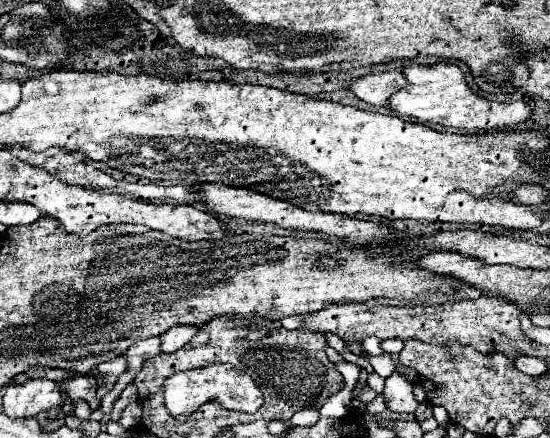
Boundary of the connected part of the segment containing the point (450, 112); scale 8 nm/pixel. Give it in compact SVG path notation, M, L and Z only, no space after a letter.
M438 62L438 64L410 64L402 68L402 74L406 78L406 88L394 92L388 98L388 106L400 114L402 118L414 118L418 122L434 122L444 124L448 128L464 128L468 132L472 130L506 130L514 128L516 124L526 122L530 116L530 106L520 102L490 102L480 96L476 96L464 82L462 70L454 64Z

